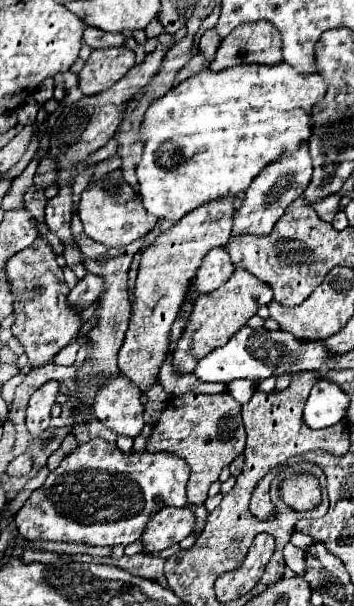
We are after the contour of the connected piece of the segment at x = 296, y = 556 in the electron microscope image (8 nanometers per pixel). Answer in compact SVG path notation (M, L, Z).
M289 543L289 545L285 547L283 555L285 555L285 563L287 563L287 567L289 567L291 571L295 571L299 577L305 575L307 565L305 565L305 551L303 551L303 549L297 549L297 547L293 547L293 545Z

